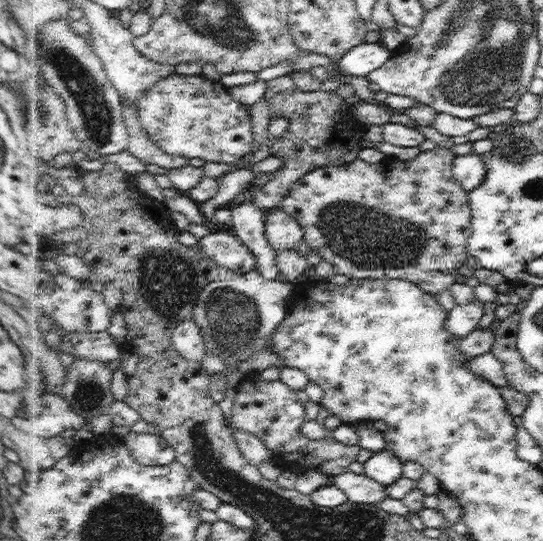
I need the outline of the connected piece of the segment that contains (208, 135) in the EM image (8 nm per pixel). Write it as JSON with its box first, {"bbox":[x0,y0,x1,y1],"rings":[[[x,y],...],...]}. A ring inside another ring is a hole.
{"bbox":[138,74,260,164],"rings":[[[171,74],[162,80],[138,102],[140,122],[150,140],[156,142],[164,151],[174,156],[201,158],[206,162],[236,164],[254,153],[260,144],[255,137],[255,119],[251,107],[231,93],[220,80],[210,80],[206,76]]]}

